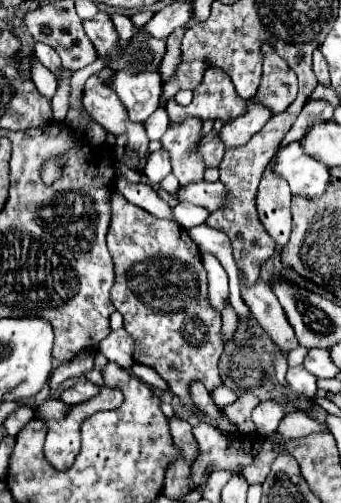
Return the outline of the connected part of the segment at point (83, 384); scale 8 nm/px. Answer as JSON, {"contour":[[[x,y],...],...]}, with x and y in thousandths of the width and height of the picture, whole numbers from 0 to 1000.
{"contour":[[[235,755],[235,759],[223,759],[217,767],[194,771],[194,775],[170,787],[170,795],[182,795],[188,803],[229,803],[229,799],[246,799],[252,791],[270,791],[282,779],[287,779],[287,767],[282,767],[282,763],[270,763],[270,759],[258,759],[258,755]]]}

